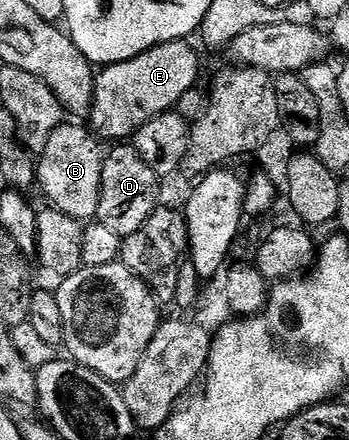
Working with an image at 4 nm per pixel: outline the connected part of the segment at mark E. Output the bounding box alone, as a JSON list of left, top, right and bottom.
[87,41,198,141]

